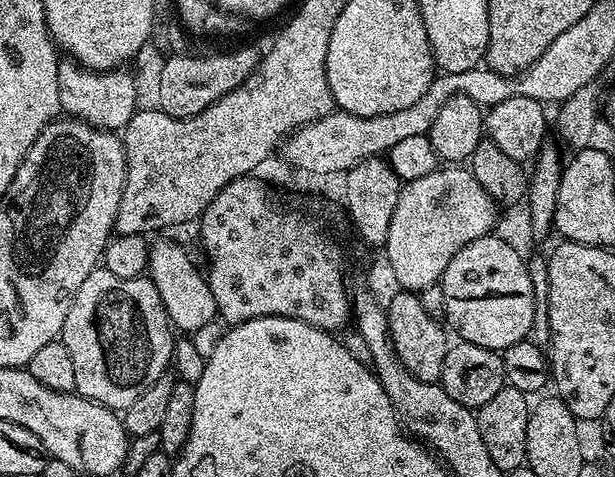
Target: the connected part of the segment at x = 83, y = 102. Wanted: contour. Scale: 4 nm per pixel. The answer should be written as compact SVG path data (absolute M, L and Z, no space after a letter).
M62 59L58 63L58 95L60 109L63 114L77 117L79 121L87 121L88 124L98 129L111 131L125 130L126 124L132 119L132 115L140 108L138 102L138 85L130 73L125 73L125 68L95 71L85 69L73 59Z

